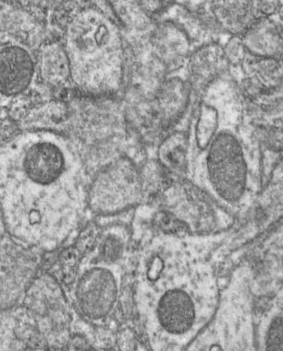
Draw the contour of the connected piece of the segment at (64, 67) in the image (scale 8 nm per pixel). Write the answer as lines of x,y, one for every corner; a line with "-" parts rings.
46,42
36,51
40,81
55,88
70,77
69,60
63,45

